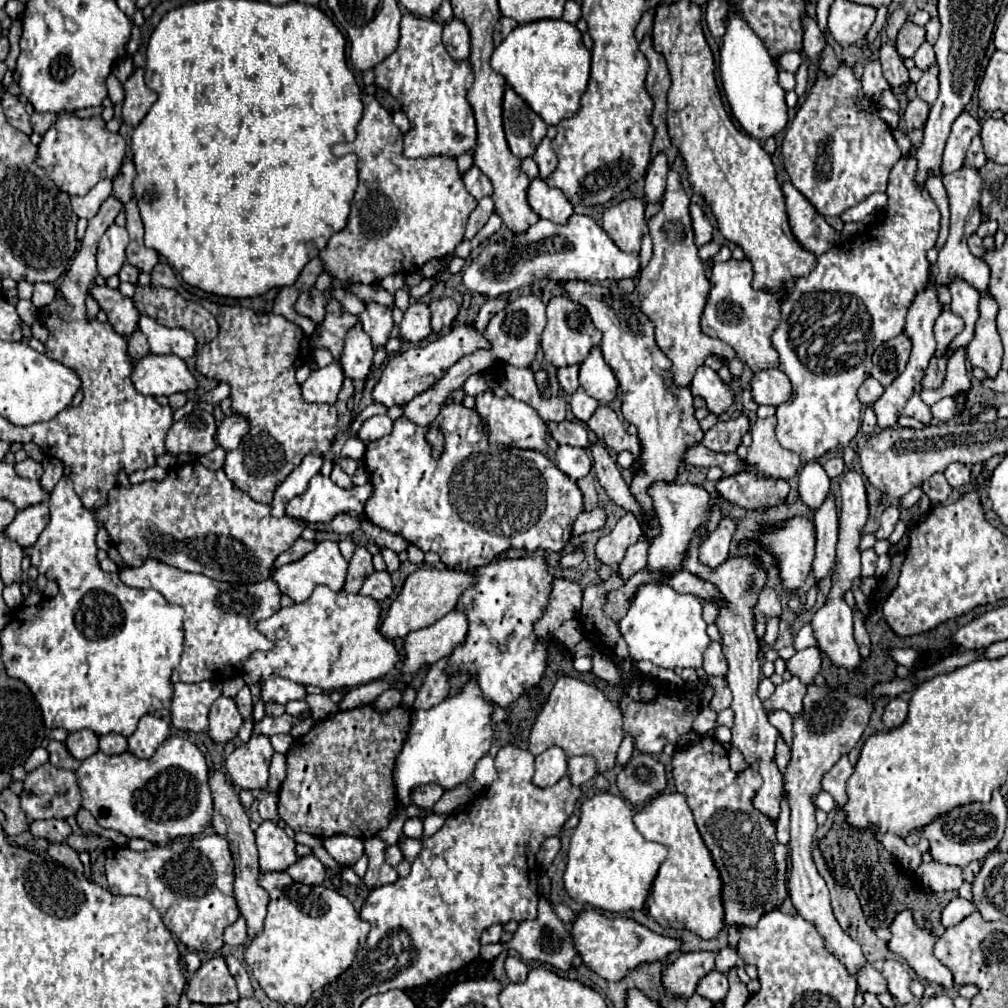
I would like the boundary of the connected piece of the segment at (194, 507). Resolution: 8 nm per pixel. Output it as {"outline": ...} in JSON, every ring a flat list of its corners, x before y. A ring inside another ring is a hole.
{"outline":[[198,461,172,467,162,483,144,481,128,489,116,485,108,495,108,503,96,511,96,517,110,533,114,547,118,549,124,565,128,567,138,567,144,559,150,557,160,563,168,563,170,567,178,567,182,571,204,573,216,581,244,585,270,579,276,557,288,551,288,547,292,547,292,543,302,533,302,527,296,519,288,515,284,515,282,519,272,517,270,505,250,499,224,475,222,469,210,473]]}

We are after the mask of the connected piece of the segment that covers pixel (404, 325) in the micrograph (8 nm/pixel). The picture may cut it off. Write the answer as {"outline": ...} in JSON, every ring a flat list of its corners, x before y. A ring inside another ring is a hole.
{"outline":[[414,303,406,309,400,323,400,337,410,343,420,343,432,333,430,329,430,311,426,303]]}

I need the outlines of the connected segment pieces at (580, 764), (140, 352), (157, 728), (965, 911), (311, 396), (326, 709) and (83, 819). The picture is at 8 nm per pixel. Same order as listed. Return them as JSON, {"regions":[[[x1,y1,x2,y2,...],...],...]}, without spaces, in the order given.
{"regions":[[[588,755,570,757,568,759,568,777,572,779,572,785,582,785,590,781,596,775,596,763]],[[134,331,132,335,128,335,126,341,128,341,128,355,132,359,140,359,140,357,144,357,144,355,150,353,148,343,146,343,146,337,140,331]],[[144,715,138,729,128,737,128,751,136,757,152,757,154,751,170,735,170,725,154,715]],[[956,897,956,899,952,899,952,901,944,907,944,911,942,911,942,925,944,925,944,927,958,925,958,923,960,923,964,917,968,917,972,911,976,911,974,903]],[[330,363,322,369,316,369,300,385,302,387,302,399,306,403,334,405,340,389,342,389,342,381,344,381,344,373,342,373,342,367,338,363]],[[320,693,320,695,308,695,306,697,306,703,310,705,310,711,312,711,312,717,316,721,320,719,328,719,332,715,336,715,336,711,340,711,340,707,336,703,330,701,330,697,326,693]],[[80,809,80,811,76,813,76,823,78,823,78,827,80,827,84,833,96,833,96,835,102,835,102,833,104,833,104,829,94,821,94,817,92,817,86,809]]]}

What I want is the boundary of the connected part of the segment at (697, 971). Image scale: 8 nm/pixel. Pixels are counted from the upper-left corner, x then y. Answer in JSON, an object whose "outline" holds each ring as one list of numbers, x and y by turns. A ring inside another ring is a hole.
{"outline":[[678,953,662,971,662,987,670,999,690,999,696,991,698,981,714,969,714,953]]}

